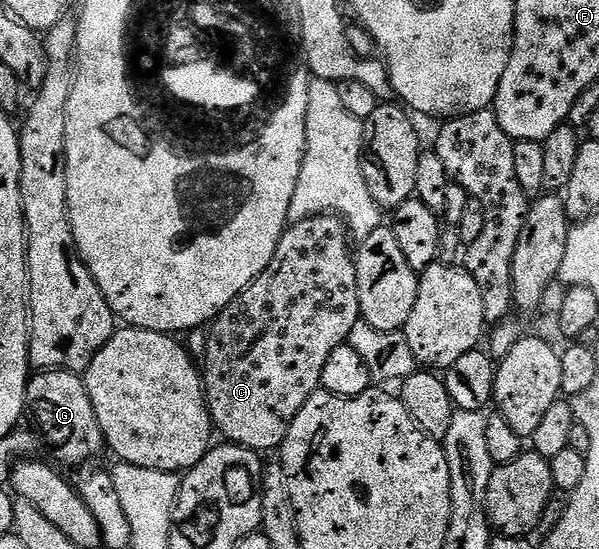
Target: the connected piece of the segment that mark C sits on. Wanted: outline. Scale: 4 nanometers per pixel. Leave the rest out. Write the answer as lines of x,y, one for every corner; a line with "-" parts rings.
328,214
314,215
311,219
291,222
280,237
280,245
276,245
276,253
272,257
272,261
268,261
268,269
264,269
264,273
260,273
260,277
256,277
256,281
252,281
252,285
248,285
248,289
241,291
214,318
214,322
209,324
208,330
205,332
206,354
200,359
200,374
206,393
206,408
210,410
211,424
216,428
217,434
219,431
223,435
221,437
223,440
259,453
267,453
266,451
272,450
273,447
274,450
281,448
282,440
285,439
296,413
300,413
304,401
308,401
308,397
312,397
312,393
321,388
324,365
327,363
332,349
343,346
349,340
354,326
361,320
355,258
355,252
352,250
352,239
348,234
345,219

